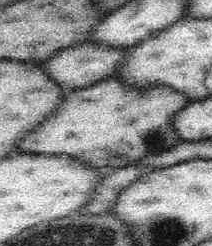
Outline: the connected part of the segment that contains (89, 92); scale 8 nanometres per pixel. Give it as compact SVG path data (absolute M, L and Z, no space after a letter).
M107 78L89 87L75 89L55 116L49 116L35 132L29 132L23 142L19 142L19 152L67 154L91 167L120 169L145 156L163 154L185 141L175 133L171 118L193 101L195 99L191 100L167 85L147 85L139 89L125 81Z

